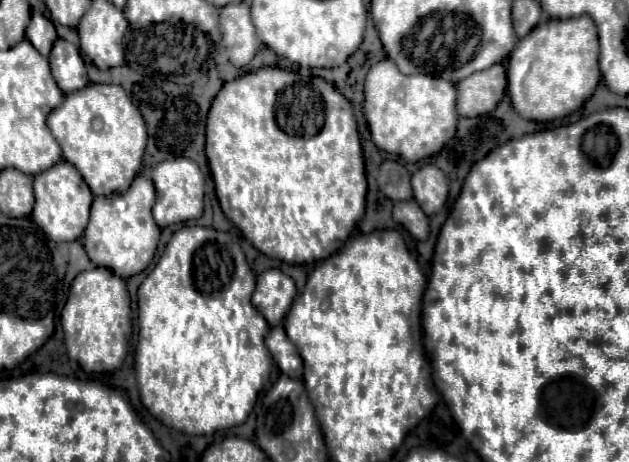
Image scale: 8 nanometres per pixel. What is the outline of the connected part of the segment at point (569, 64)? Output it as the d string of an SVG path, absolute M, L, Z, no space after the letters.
M592 17L548 19L536 25L508 59L508 95L516 113L530 121L562 119L584 105L600 81L598 33Z

